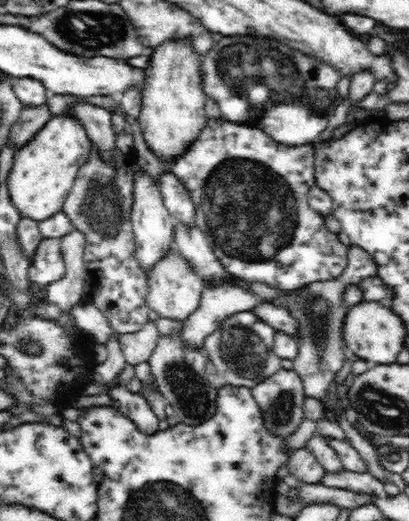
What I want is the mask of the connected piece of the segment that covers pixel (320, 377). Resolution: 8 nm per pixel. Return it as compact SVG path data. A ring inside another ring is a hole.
M350 246L347 251L347 263L344 271L336 275L336 279L311 283L294 293L280 293L278 307L286 307L288 314L298 322L298 355L293 360L293 370L302 378L306 398L318 399L323 405L330 406L328 387L334 379L334 373L346 361L346 342L342 337L342 325L345 323L346 311L345 291L348 287L357 286L364 279L378 275L378 265L372 256L361 247Z

